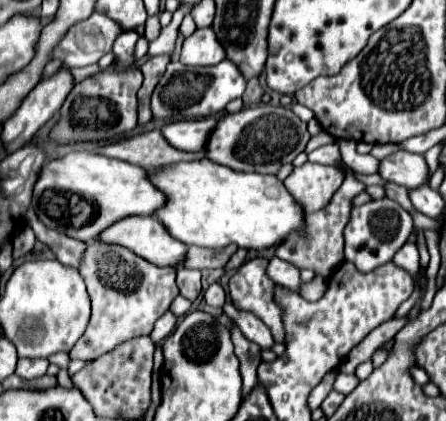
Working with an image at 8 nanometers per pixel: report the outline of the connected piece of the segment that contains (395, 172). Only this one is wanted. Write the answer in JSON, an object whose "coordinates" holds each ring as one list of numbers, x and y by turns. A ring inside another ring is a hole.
{"coordinates":[[400,151,380,161,380,175,386,181,406,187,408,191,418,189,430,181,430,169,420,153]]}

